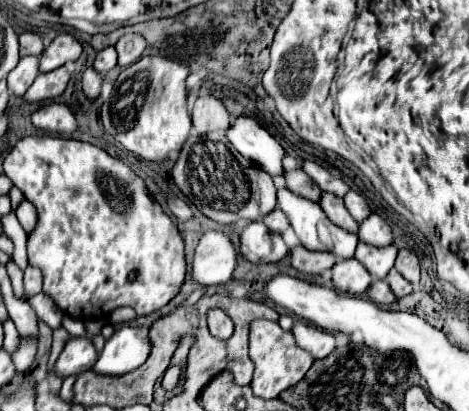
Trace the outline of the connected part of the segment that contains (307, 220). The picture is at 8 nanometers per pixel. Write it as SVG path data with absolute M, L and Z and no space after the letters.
M279 188L277 190L277 206L285 212L285 216L289 218L289 224L293 226L299 242L309 248L309 250L325 250L325 252L333 252L337 256L337 260L347 260L353 258L355 254L355 246L357 246L357 234L345 232L343 228L335 226L333 222L329 222L329 218L323 214L323 210L317 206L317 202L311 202L307 198L301 198L293 192L289 192L287 188Z

